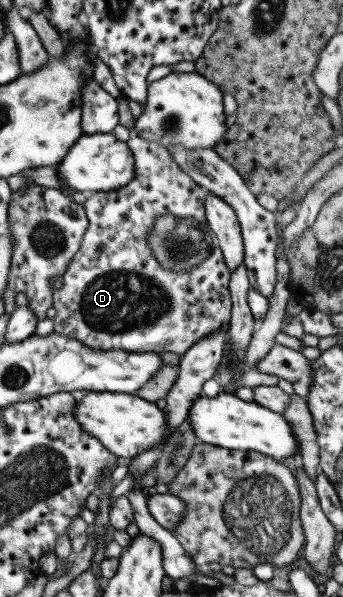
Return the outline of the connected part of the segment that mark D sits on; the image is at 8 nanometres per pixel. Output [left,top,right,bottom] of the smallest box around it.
[53,134,231,355]

